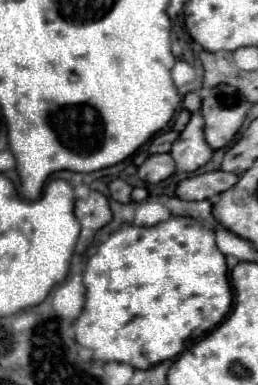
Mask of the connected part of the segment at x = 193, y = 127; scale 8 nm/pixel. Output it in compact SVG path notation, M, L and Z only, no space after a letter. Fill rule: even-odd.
M194 114L190 118L190 122L182 130L180 138L172 144L170 154L176 162L176 168L182 172L198 170L212 158L214 150L204 140L204 120L200 114Z

